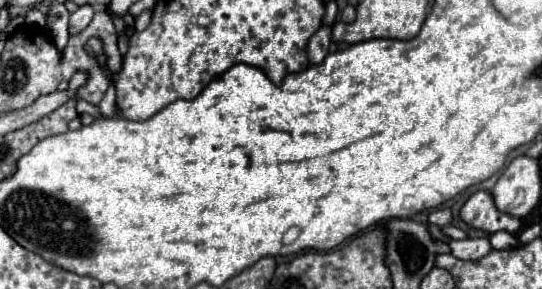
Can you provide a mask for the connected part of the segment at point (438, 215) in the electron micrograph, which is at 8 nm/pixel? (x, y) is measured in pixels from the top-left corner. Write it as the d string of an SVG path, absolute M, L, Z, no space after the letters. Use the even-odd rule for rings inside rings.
M443 208L443 210L433 210L433 212L429 214L429 222L431 222L431 224L437 224L437 226L447 226L447 224L451 224L451 210L447 210L447 208Z

